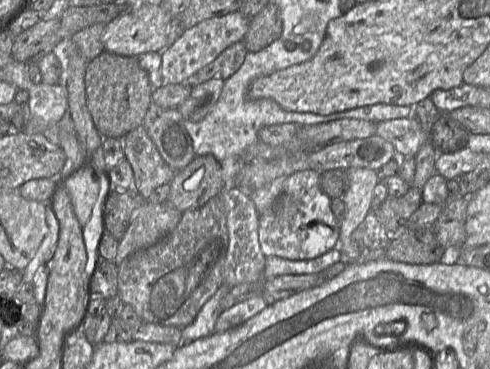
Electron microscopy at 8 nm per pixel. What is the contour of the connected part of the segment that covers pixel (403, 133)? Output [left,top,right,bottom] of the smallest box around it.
[375,117,430,156]

